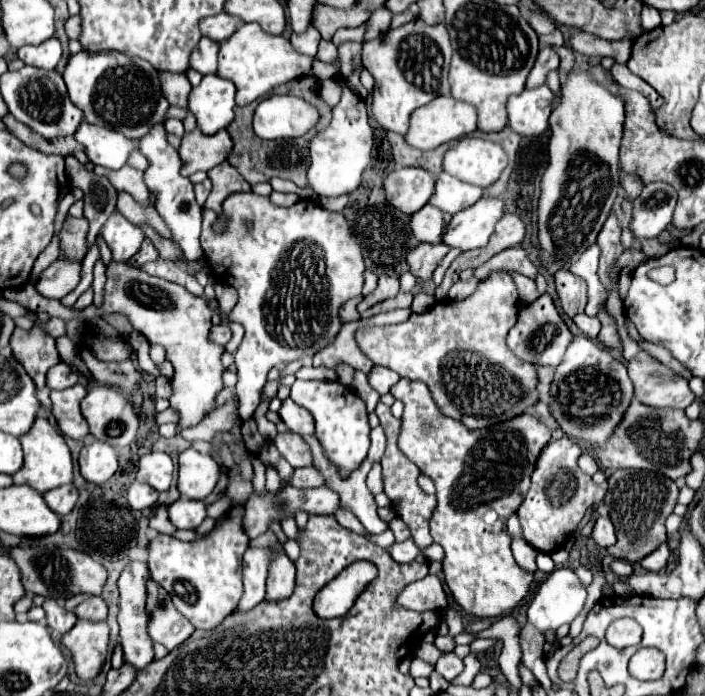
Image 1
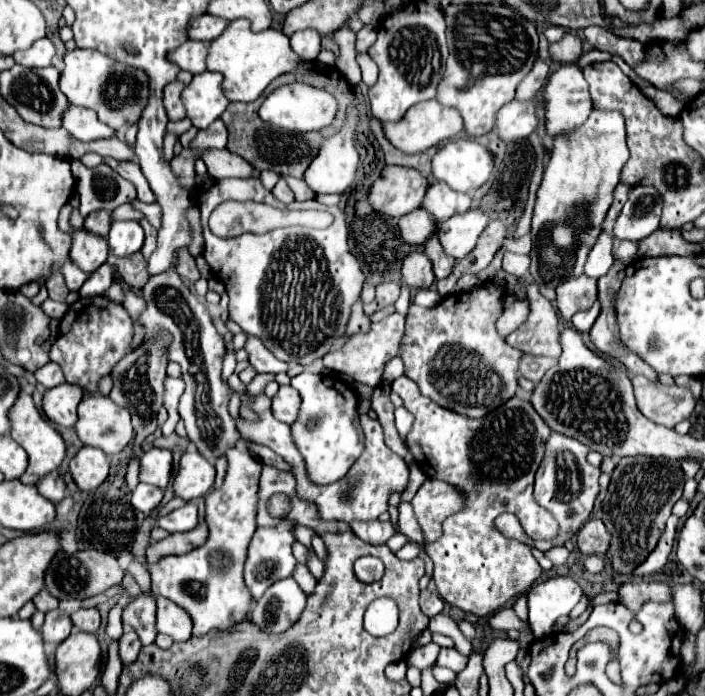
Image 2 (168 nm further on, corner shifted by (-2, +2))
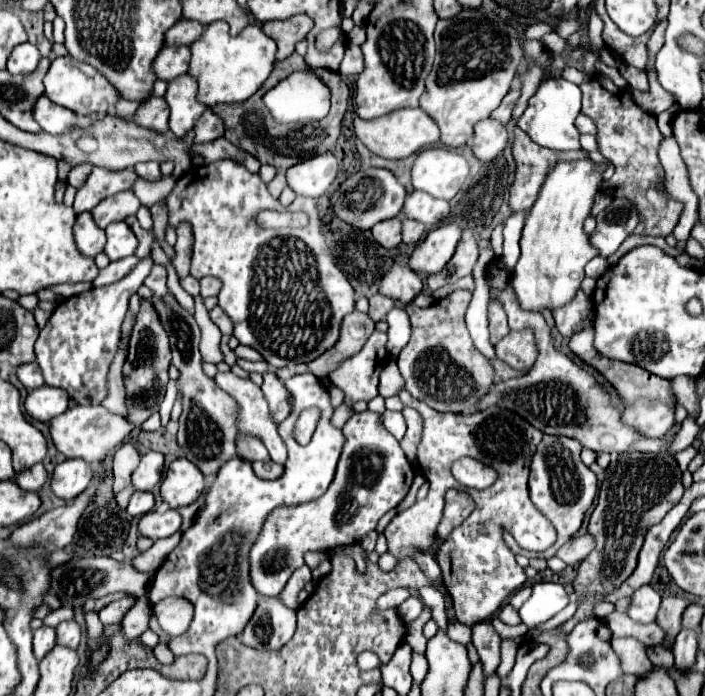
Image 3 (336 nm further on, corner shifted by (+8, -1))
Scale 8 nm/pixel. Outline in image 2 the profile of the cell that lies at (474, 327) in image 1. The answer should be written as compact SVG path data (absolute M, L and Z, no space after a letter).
M489 283L487 287L479 287L467 293L453 293L429 309L419 307L415 303L409 307L401 359L405 363L405 375L419 385L419 391L425 397L433 399L437 405L451 409L455 413L467 417L483 417L515 395L517 367L523 353L507 345L505 339L497 333L495 323L503 311L503 303L501 303L503 295L505 291L501 287Z

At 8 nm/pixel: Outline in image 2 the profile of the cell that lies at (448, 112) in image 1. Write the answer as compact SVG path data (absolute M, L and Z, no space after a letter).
M437 99L417 103L415 107L409 107L409 111L403 115L403 119L395 123L383 123L383 133L389 139L389 143L403 151L403 153L421 153L433 145L439 145L439 141L447 141L463 131L463 119L459 119L459 111L451 107L443 107Z

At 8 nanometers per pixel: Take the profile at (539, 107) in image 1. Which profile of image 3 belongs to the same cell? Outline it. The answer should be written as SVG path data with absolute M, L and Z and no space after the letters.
M485 118L485 120L477 122L477 126L475 126L473 154L483 162L493 160L495 156L499 156L503 152L503 148L507 146L507 140L509 140L507 126L493 118Z

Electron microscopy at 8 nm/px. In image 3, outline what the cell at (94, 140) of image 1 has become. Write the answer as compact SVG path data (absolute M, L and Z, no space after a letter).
M41 96L33 108L33 116L39 126L49 134L65 134L73 128L85 128L85 118L79 118L71 110L53 104L47 96Z

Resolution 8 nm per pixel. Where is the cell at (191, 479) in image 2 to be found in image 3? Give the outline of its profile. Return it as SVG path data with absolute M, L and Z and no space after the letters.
M177 458L171 462L165 480L161 484L161 498L171 508L189 506L205 490L205 476L187 458Z

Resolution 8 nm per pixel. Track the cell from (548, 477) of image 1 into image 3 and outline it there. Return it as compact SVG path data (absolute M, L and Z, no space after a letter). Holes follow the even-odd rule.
M543 436L543 440L537 446L537 452L531 460L531 476L529 476L529 492L531 502L549 518L549 522L557 530L557 542L545 550L545 552L529 552L529 558L551 558L557 554L557 550L581 528L585 512L591 508L593 498L597 494L597 478L595 474L581 462L581 444L573 438L565 436ZM551 480L565 480L565 488L553 484Z

